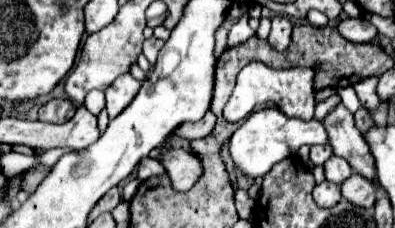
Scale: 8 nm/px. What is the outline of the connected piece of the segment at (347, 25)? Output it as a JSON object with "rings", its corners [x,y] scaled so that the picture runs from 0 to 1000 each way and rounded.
{"rings":[[[866,79],[856,140],[886,184],[942,184],[957,158],[952,114],[927,79]]]}

